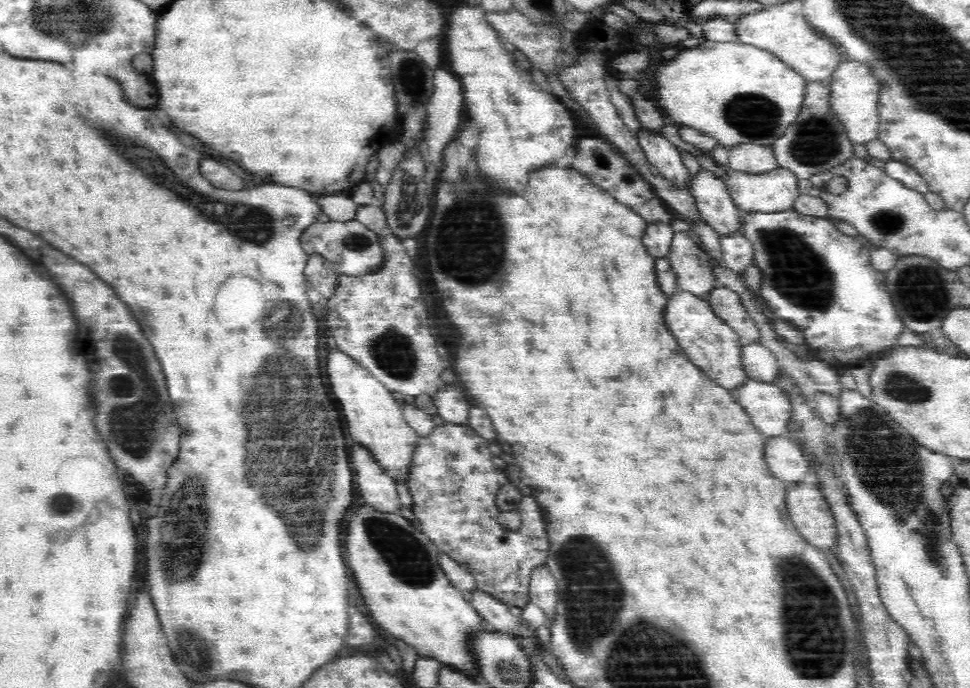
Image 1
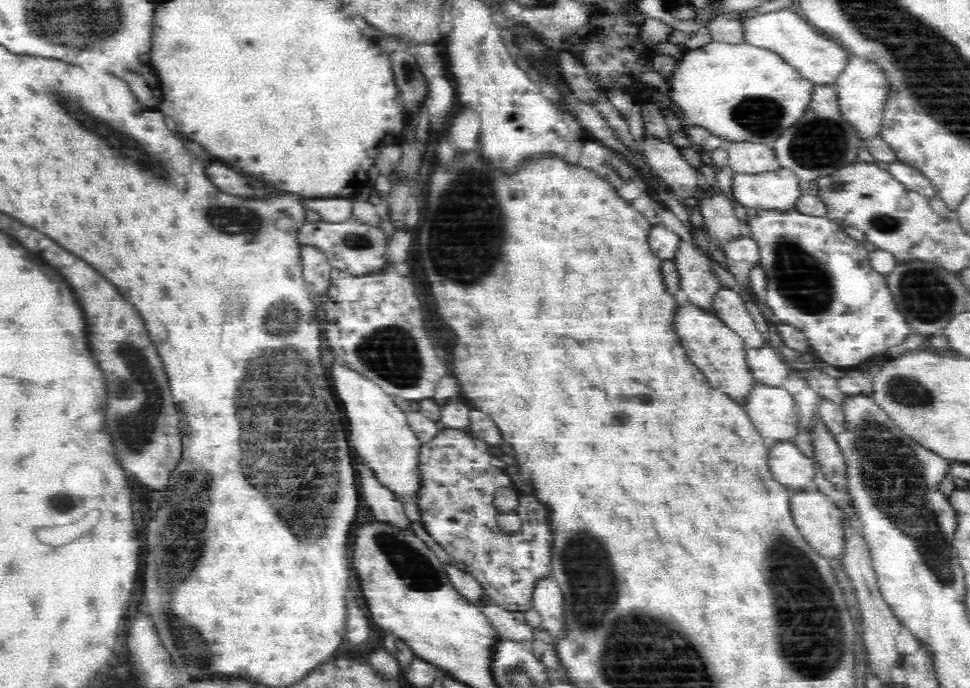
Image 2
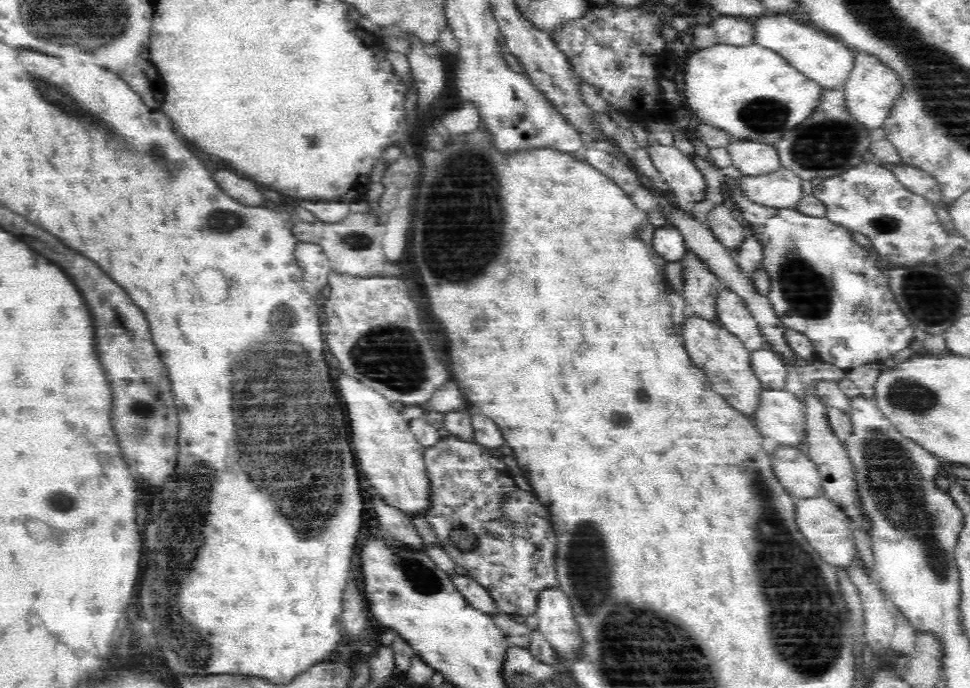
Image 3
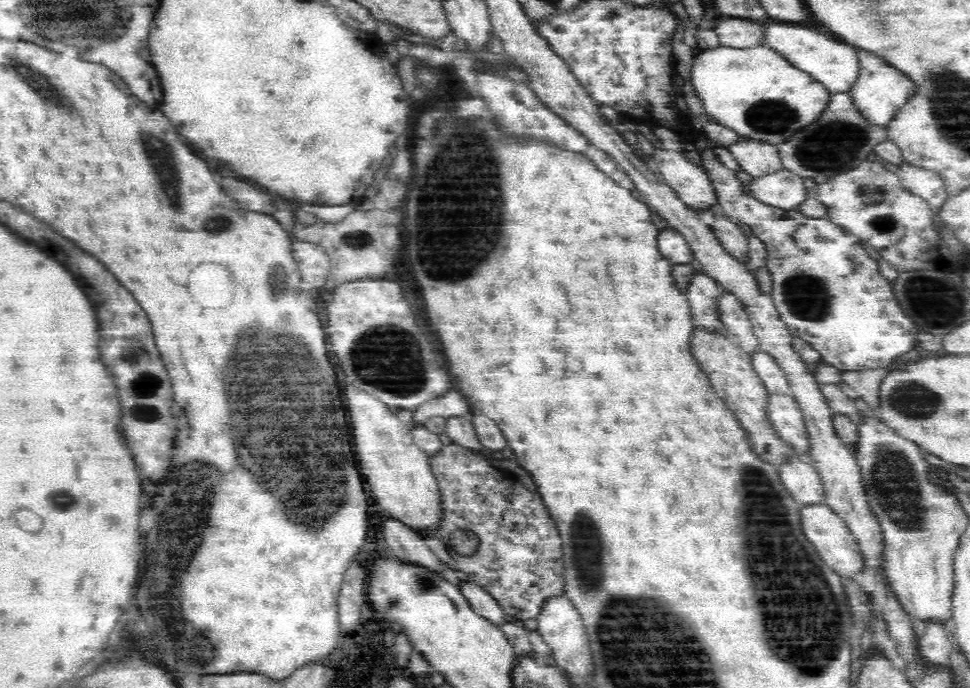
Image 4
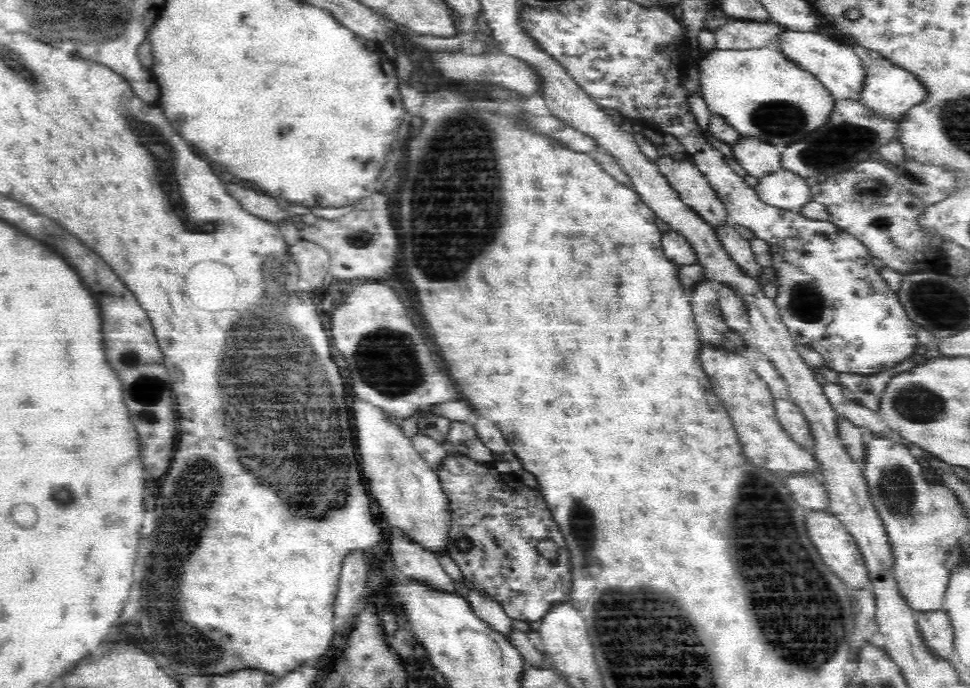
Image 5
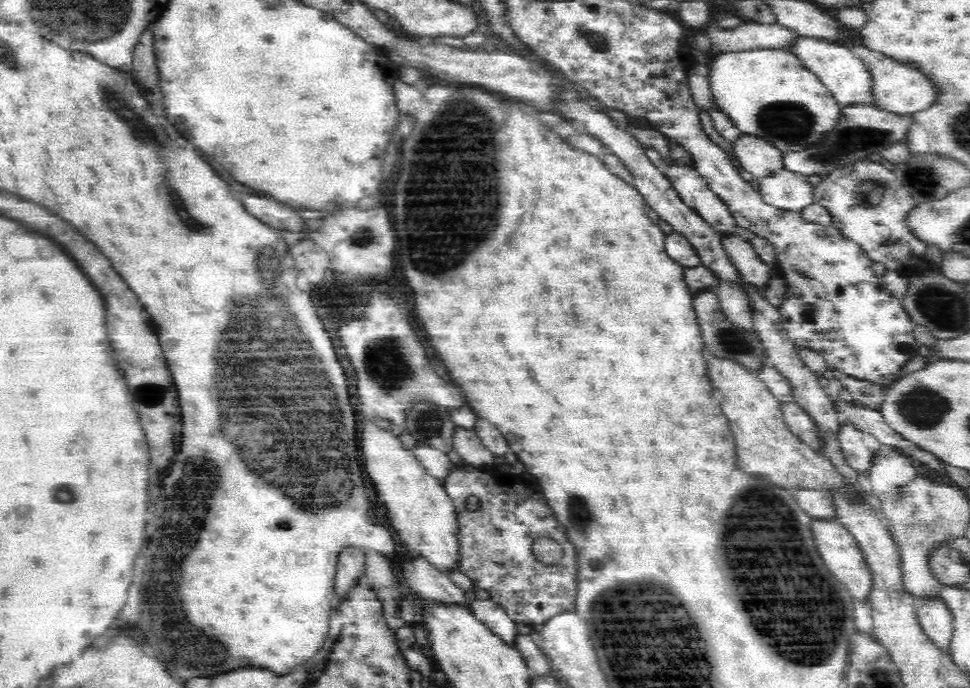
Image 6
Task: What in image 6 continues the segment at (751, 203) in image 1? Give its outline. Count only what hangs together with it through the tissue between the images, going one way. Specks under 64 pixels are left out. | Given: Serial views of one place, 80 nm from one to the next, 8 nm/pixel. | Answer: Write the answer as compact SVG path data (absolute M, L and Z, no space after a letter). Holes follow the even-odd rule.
M786 169L759 179L758 191L765 204L788 212L798 213L815 204L809 176Z

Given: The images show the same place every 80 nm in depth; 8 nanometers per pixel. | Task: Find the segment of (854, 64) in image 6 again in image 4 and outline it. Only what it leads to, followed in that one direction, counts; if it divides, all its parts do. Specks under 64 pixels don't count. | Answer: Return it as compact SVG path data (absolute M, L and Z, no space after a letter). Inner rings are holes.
M766 21L767 35L764 44L777 50L788 62L796 68L810 73L814 79L820 81L831 94L852 94L854 85L860 78L860 59L856 48L851 44L838 42L828 38L822 32L802 25L789 25L774 21Z

